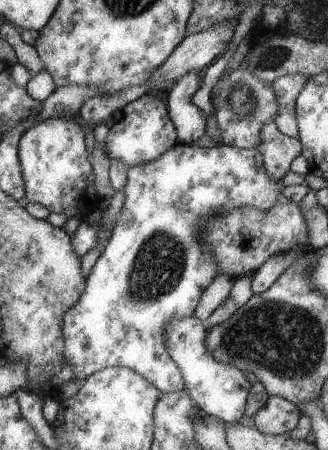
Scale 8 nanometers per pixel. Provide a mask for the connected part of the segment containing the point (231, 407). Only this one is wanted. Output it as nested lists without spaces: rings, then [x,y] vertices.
[[[193,316],[178,319],[168,327],[167,347],[172,360],[182,369],[183,379],[186,381],[185,390],[193,405],[206,415],[212,415],[224,423],[241,422],[251,384],[239,368],[232,367],[228,363],[220,363],[212,356],[211,349],[207,347],[209,329],[209,322],[202,322]]]

